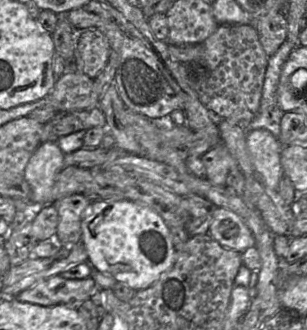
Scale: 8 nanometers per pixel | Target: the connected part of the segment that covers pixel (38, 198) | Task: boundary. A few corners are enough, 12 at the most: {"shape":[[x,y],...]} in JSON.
{"shape":[[56,142],[41,143],[32,154],[24,179],[29,202],[43,207],[64,153]]}

